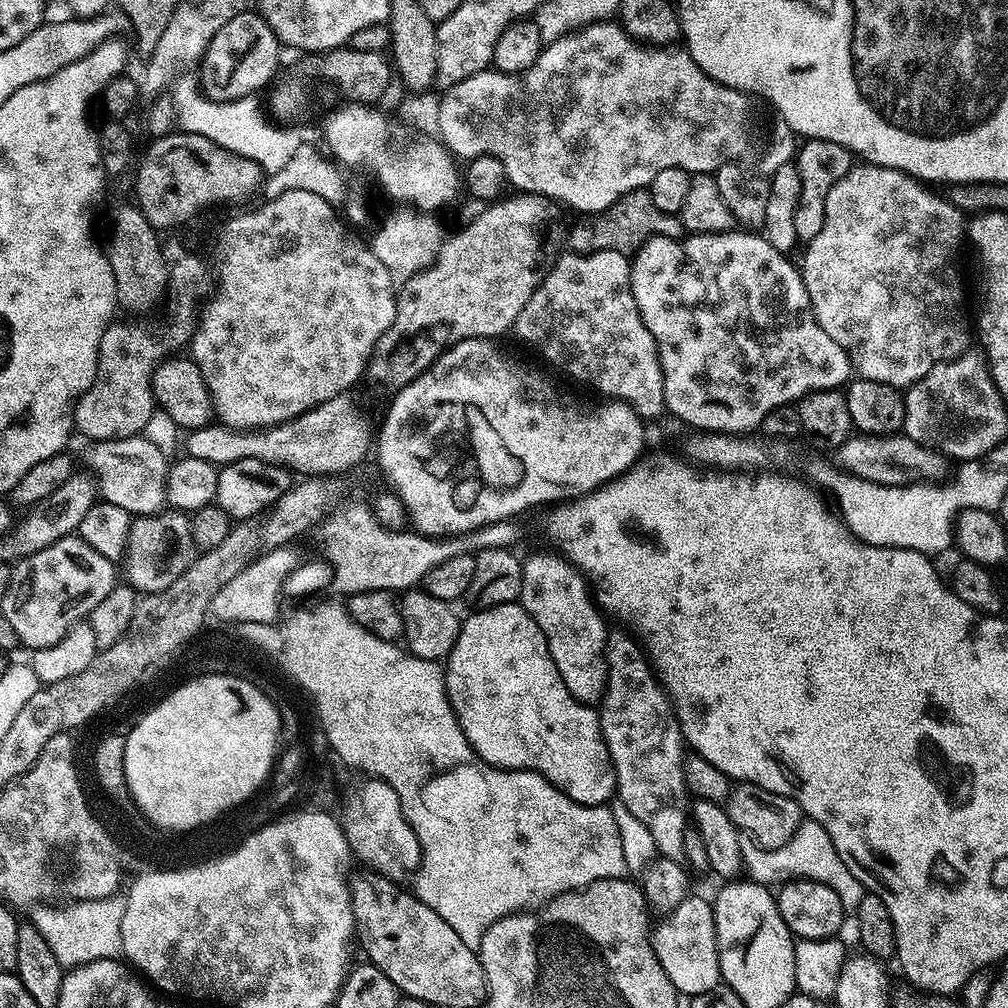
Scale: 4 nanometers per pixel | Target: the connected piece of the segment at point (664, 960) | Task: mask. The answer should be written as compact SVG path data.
M690 894L674 911L667 913L660 918L660 922L653 927L652 933L652 949L658 962L662 963L662 968L666 972L666 976L670 978L670 982L675 986L677 993L691 998L700 993L706 993L712 990L714 986L721 983L720 959L717 950L717 934L716 923L713 916L713 903L696 894Z

